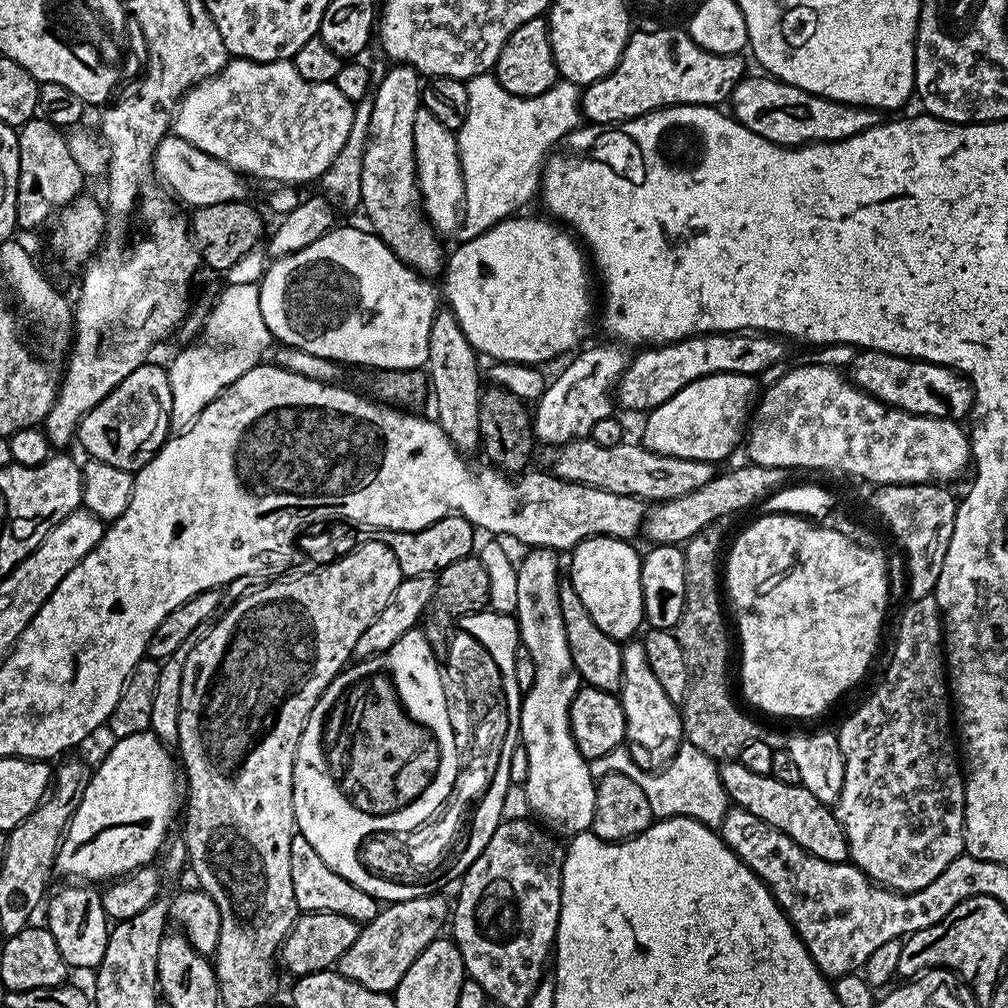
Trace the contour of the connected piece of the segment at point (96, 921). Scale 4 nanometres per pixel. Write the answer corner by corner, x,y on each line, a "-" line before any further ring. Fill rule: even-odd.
80,882
69,883
69,888
60,888
47,897
48,932
58,942
58,954
62,954
69,969
95,968
102,962
102,954
106,954
106,942
110,931
110,921
100,901
100,892
95,887
85,886

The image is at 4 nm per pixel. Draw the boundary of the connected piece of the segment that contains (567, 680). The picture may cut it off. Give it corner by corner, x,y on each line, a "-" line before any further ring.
538,547
525,552
528,553
525,554
524,561
516,564
518,602
514,613
519,643
530,654
530,658
534,658
534,682
530,690
523,693
520,701
519,743
530,758
530,770
523,786
526,790
526,798
532,807
531,815
541,816
541,818
536,818
543,821
553,833
561,837
565,836
564,838
571,838
578,832
591,829
596,797
593,769
578,750
570,730
570,706
574,702
574,694
582,686
582,681
574,666
574,658
570,658
570,646
566,646
566,626
562,622
562,606
560,605
562,573
560,573
560,564
556,561
559,560
557,553
551,548

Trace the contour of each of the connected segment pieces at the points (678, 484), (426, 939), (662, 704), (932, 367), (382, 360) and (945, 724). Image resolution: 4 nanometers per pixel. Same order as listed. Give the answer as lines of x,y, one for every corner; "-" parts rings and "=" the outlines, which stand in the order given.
585,438
561,444
555,452
556,457
550,465
552,475
570,482
601,488
610,494
639,496
645,502
681,498
682,495
690,494
700,486
705,486
718,473
715,463
658,454
650,451
640,442
636,444
625,442
618,446
598,446
591,438
=
440,894
419,896
409,900
398,900
381,907
380,913
361,927
354,946
350,946
350,950
346,950
346,954
342,954
342,958
338,962
339,972
346,978
350,978
375,992
395,993
406,970
410,970
410,966
414,966
414,958
418,958
418,954
422,954
422,950
426,950
426,946
430,946
430,942
438,939
443,933
440,931
443,928
445,931
446,925
449,923
450,904
449,901
447,904
442,897
443,895
=
628,642
622,647
622,682
618,695
626,714
626,740
633,762
649,770
663,768
685,743
684,718
678,705
666,698
654,670
650,670
643,643
=
860,350
846,372
857,388
892,408
901,408
903,412
960,422
972,410
972,385
965,376
947,364
891,356
888,352
=
333,227
332,231
326,233
322,238
310,242
310,246
306,246
294,254
275,257
265,267
264,278
259,281
261,312
266,326
269,327
273,341
279,342
281,345
289,348
306,350
306,354
318,354
318,358
334,360
344,366
347,366
347,364
361,364
364,368
372,368
371,370
383,370
386,372
423,369
428,363
427,342
430,339
431,322
435,318
438,309
436,292
428,285
431,283
425,277
421,276
419,272
413,271
407,264
404,264
403,261
396,257
374,231
366,230
366,232
363,232
360,228
340,227
=
935,595
912,600
909,605
909,608
900,616
900,629
896,632
892,661
889,662
880,685
841,722
840,728
838,727
840,749
844,759
844,781
840,797
834,805
836,820
844,827
851,863
861,868
872,879
873,884
878,884
882,888
891,888
894,892
917,892
930,886
930,882
934,882
934,878
938,878
938,874
942,874
942,870
946,870
946,866
950,866
950,862
957,860
965,851
964,782
966,776
962,771
962,760
958,755
958,740
954,735
954,708
950,703
950,685
946,675
946,628
942,623
940,607

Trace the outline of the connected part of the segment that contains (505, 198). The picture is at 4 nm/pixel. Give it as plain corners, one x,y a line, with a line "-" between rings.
485,74
483,76
474,76
467,81
468,97
470,98
470,110
466,114
466,122
459,130
458,143
460,145
460,169
464,175
464,202
462,205
462,226
457,227
454,236
457,241
463,242
478,238
478,234
482,234
486,230
490,230
499,220
507,220
513,214
519,213
520,208
532,195
539,193
542,188
542,169
545,167
546,161
549,159
552,147
563,138
564,135
575,133
578,125
582,120
580,111
580,94
581,89
577,85
572,84
569,80
557,79
556,85
550,90
546,90
541,96
515,96
506,90
502,90
502,86
496,81
495,75

